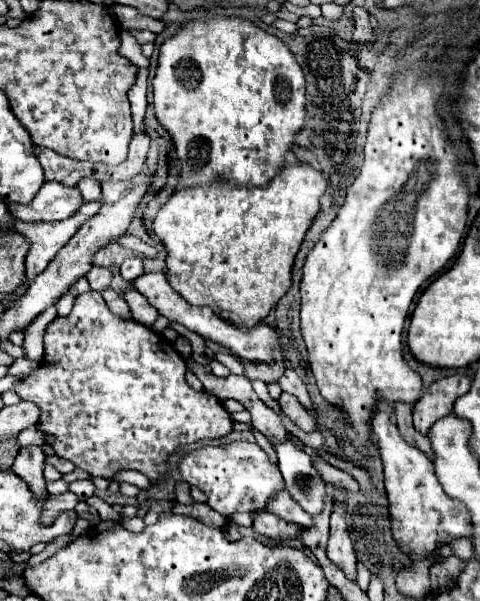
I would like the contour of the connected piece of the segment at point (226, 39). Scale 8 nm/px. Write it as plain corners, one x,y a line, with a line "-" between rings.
212,16
208,20
188,20
184,22
174,36
164,40
160,46
160,56
158,56
158,70
152,80
154,84
154,112
158,122
170,132
174,138
176,150
178,150
178,160
182,164
180,170
180,188
186,186
196,186
196,184
206,184
222,176
230,184
244,184
244,186
266,186
272,176
284,166
286,158
284,152
290,150
294,144
294,134
304,126
304,72
300,70
298,62
294,60
294,54
290,48
286,48
286,42
280,40
274,34
268,34
266,30
258,28
254,22
238,18
238,16

